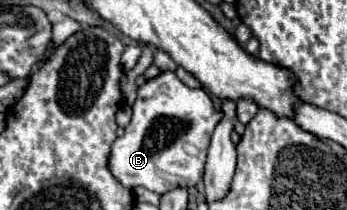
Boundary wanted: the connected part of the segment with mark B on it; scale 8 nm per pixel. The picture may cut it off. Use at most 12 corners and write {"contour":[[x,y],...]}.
{"contour":[[161,72],[137,90],[109,168],[125,188],[193,188],[223,112]]}

